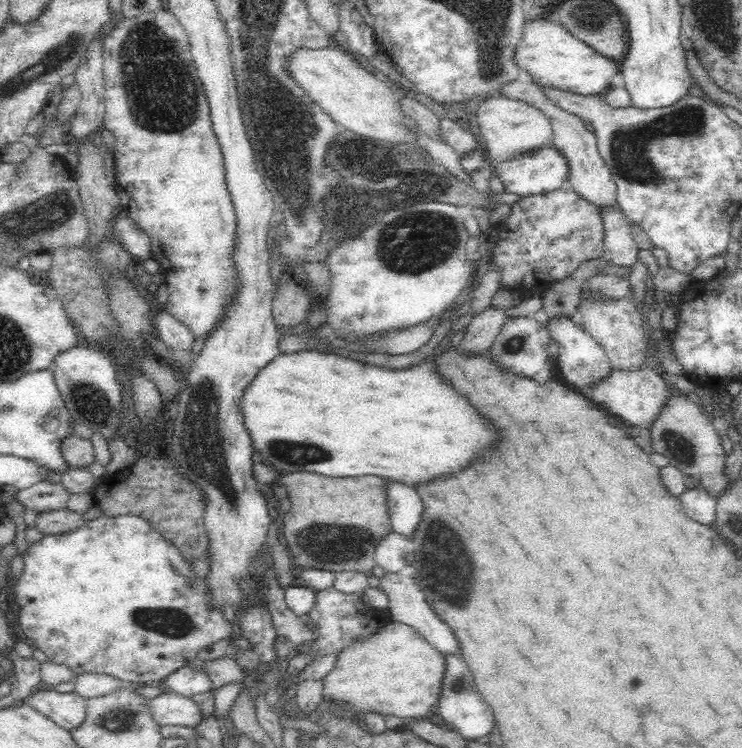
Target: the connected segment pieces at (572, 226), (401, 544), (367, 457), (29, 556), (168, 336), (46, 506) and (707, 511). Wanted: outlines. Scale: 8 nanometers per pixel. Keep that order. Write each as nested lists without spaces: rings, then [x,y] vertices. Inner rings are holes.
[[[558,188],[550,192],[527,195],[512,204],[511,215],[498,225],[500,241],[494,248],[492,262],[503,268],[501,286],[504,287],[530,289],[538,293],[545,290],[551,283],[571,275],[584,260],[605,256],[603,242],[606,230],[603,209],[586,200],[573,188]]]
[[[392,531],[376,547],[375,565],[388,574],[398,574],[407,565],[406,554],[409,549],[409,541]]]
[[[306,349],[296,350],[294,352],[288,352],[277,356],[266,368],[263,368],[259,375],[250,383],[250,386],[245,390],[243,396],[243,410],[245,416],[246,427],[248,427],[248,431],[252,434],[252,439],[254,439],[254,447],[256,447],[256,451],[262,453],[263,461],[266,463],[271,463],[276,469],[284,472],[316,472],[320,473],[324,476],[332,476],[332,477],[358,477],[358,476],[380,476],[382,478],[389,479],[390,481],[399,482],[411,487],[418,488],[420,485],[426,484],[426,482],[432,482],[432,480],[436,480],[436,478],[448,478],[448,476],[456,476],[456,474],[462,474],[462,472],[466,472],[470,466],[474,466],[474,462],[478,462],[478,460],[488,460],[490,456],[494,456],[494,454],[498,454],[496,450],[498,450],[498,444],[502,442],[502,430],[494,424],[494,420],[490,420],[490,416],[488,414],[480,414],[480,410],[476,408],[476,406],[472,406],[470,404],[470,400],[468,400],[468,396],[464,396],[462,392],[458,392],[456,388],[454,388],[454,384],[450,384],[450,382],[446,382],[444,380],[445,376],[440,374],[441,370],[439,370],[439,364],[436,362],[440,358],[438,354],[430,354],[422,364],[416,364],[416,366],[411,365],[404,370],[388,370],[388,368],[376,365],[370,365],[364,361],[358,361],[346,357],[342,357],[336,355],[336,352],[332,353],[323,353],[322,351],[309,351]]]
[[[102,515],[93,520],[84,521],[76,530],[45,536],[40,539],[40,542],[29,547],[23,561],[25,562],[23,575],[11,586],[11,591],[15,593],[17,603],[21,606],[20,625],[27,636],[25,640],[29,641],[33,648],[40,648],[50,662],[68,667],[74,676],[100,673],[131,685],[156,684],[161,686],[179,668],[196,663],[198,652],[202,648],[216,644],[224,638],[231,638],[235,634],[235,625],[224,618],[208,578],[196,576],[192,562],[187,560],[181,550],[166,540],[158,530],[152,528],[150,521],[144,520],[144,517],[139,515]]]
[[[157,307],[155,323],[164,342],[174,350],[190,350],[194,344],[194,333],[163,307]]]
[[[39,481],[18,492],[18,501],[37,516],[44,512],[68,509],[69,497],[64,485],[61,483],[52,484],[47,481]]]
[[[698,486],[687,489],[678,498],[688,518],[707,527],[714,526],[717,500],[712,499],[704,490],[700,490]]]

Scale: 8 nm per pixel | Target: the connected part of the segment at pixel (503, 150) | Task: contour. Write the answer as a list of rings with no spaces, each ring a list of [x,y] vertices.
[[[491,95],[479,104],[475,117],[477,130],[485,138],[485,145],[495,163],[514,160],[518,155],[552,143],[555,132],[552,119],[537,104],[505,95]]]

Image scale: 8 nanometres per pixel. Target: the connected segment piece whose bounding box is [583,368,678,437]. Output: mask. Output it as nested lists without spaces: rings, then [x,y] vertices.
[[[642,368],[638,372],[626,373],[624,371],[612,371],[611,378],[605,383],[600,383],[591,391],[584,391],[584,395],[592,399],[606,412],[620,416],[630,428],[637,427],[644,434],[651,434],[654,430],[654,423],[663,415],[665,408],[671,403],[674,396],[674,389],[670,389],[668,383],[662,379],[662,373],[648,368]]]

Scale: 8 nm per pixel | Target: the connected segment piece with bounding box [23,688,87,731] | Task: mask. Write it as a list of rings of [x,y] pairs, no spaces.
[[[40,688],[23,702],[31,704],[40,713],[70,731],[80,728],[86,722],[86,699],[74,691],[62,693]]]

